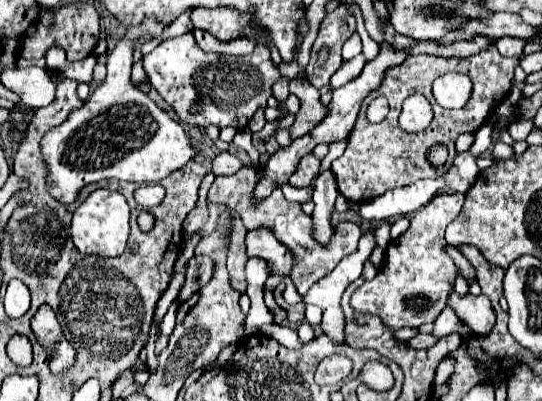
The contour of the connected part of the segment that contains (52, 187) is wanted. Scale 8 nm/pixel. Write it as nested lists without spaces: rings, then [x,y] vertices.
[[[149,16],[139,26],[125,30],[107,58],[107,80],[93,90],[83,108],[71,112],[63,124],[51,128],[43,136],[40,145],[48,167],[48,187],[57,202],[71,204],[77,200],[83,186],[105,178],[139,184],[159,182],[201,152],[199,146],[193,146],[183,126],[129,80],[135,42],[145,36],[159,38],[165,28],[167,24]]]

